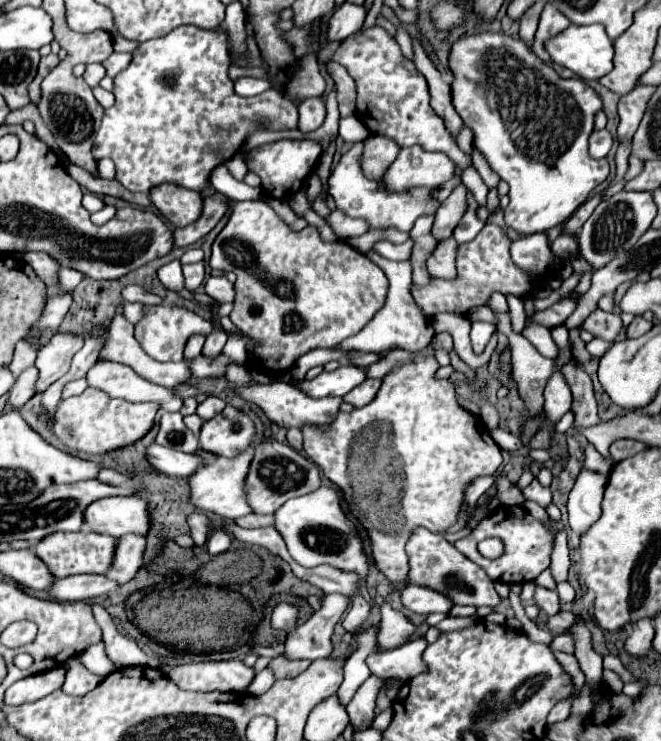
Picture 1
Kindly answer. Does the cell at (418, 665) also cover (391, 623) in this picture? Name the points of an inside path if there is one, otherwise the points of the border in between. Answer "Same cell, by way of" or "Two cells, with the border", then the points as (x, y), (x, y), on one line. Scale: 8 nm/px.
Two cells, with the border (376, 650), (384, 651), (392, 648), (397, 648), (398, 646), (402, 646), (402, 644), (409, 642), (410, 640)

